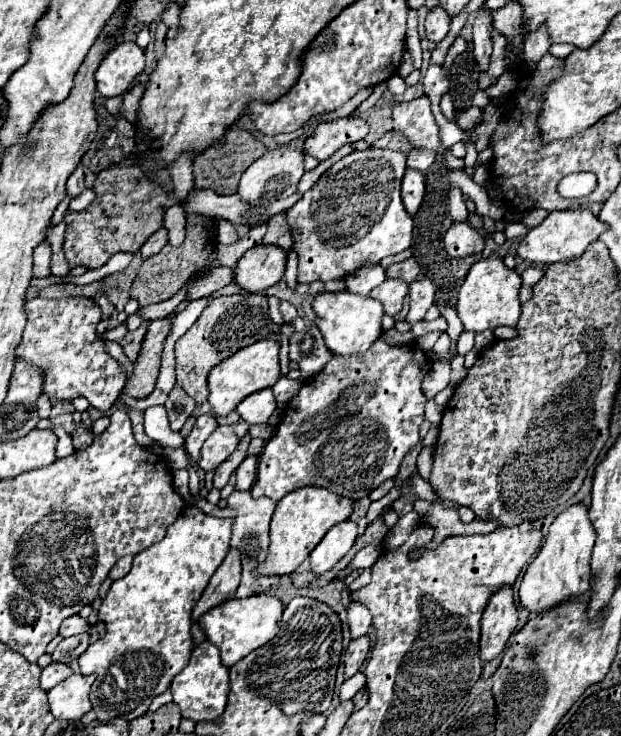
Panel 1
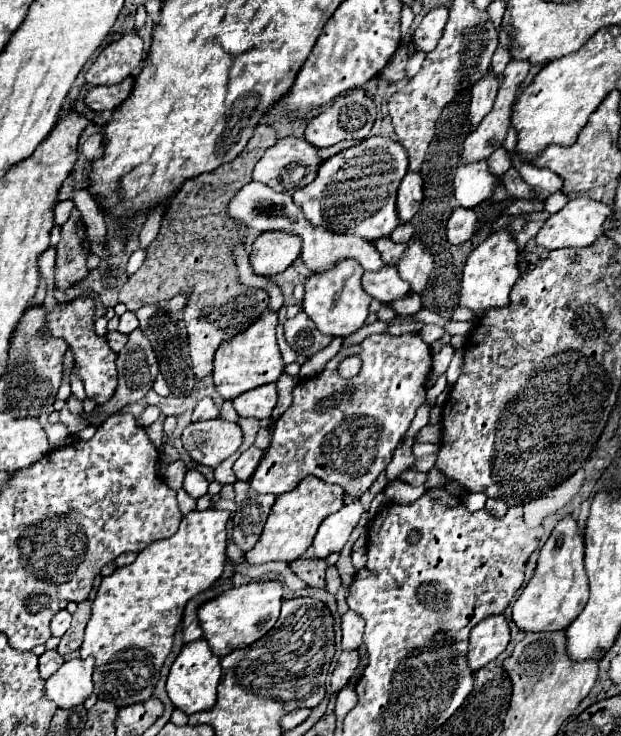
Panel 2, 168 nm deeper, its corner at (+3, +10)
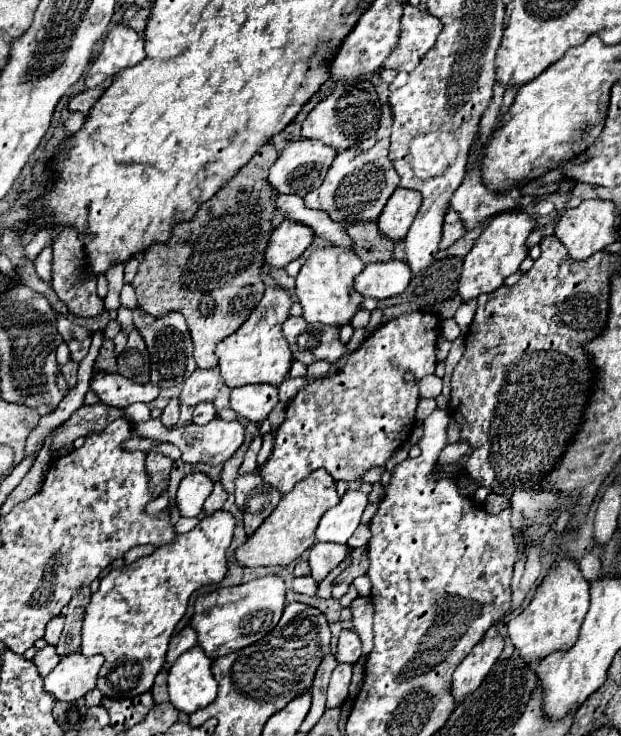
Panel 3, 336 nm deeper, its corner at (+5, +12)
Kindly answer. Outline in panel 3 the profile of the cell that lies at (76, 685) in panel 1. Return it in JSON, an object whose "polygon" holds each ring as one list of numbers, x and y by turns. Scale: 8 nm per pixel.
{"polygon":[[74,652,64,656,60,664,44,678,44,690,56,700,72,702,84,698,90,690,96,688,96,676,100,666,104,664,104,656,84,656]]}

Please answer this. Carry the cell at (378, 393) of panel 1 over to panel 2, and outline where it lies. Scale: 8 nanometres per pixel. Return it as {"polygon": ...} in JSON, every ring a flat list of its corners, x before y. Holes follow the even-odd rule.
{"polygon":[[384,332,384,334,366,336,360,344,342,346,340,352,326,364,326,368,318,376,300,380,296,384,294,402,276,420,270,446,264,452,250,480,250,486,256,492,272,492,278,496,294,490,304,476,312,474,324,482,342,486,348,496,360,496,362,492,366,492,372,486,372,482,378,478,378,474,386,470,386,466,390,464,396,446,410,428,416,408,424,402,430,364,432,364,430,346,418,334,392,336],[350,354,358,354,362,358,362,370,354,378,346,380,338,376,336,368,340,360]]}

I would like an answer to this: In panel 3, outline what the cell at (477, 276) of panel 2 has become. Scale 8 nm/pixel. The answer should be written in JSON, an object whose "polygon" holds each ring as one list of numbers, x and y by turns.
{"polygon":[[502,212,490,220,480,238,474,242,474,248,466,254,462,276,458,284,458,294,464,302,478,298,480,294,490,294,504,284,504,278,518,272,520,262,526,258,528,246,526,238,536,228,536,220,526,212]]}

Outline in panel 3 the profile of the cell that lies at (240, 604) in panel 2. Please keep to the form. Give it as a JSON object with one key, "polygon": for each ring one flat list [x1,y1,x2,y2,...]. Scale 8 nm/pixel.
{"polygon":[[264,576,238,584,232,588,220,588,210,594,202,594,194,602,194,616,190,626,196,628,198,644,208,658,216,660,240,648,246,648,262,640,268,632,274,630,282,612,286,608,286,586,280,576]]}

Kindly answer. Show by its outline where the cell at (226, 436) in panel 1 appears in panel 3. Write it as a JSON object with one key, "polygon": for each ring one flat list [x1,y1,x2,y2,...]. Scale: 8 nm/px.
{"polygon":[[214,418,206,426,176,426,170,430,172,438,168,442,182,450,184,462,202,464,224,464,244,442,244,426,238,420,226,422]]}

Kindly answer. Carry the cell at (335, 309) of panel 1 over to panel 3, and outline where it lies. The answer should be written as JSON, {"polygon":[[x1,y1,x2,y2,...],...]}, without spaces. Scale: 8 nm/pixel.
{"polygon":[[326,246,314,250,302,264,296,276,296,296,304,308,306,322,320,322,330,326,344,326,360,310,362,296,354,290,354,278,364,268,364,262,350,252,350,248]]}

